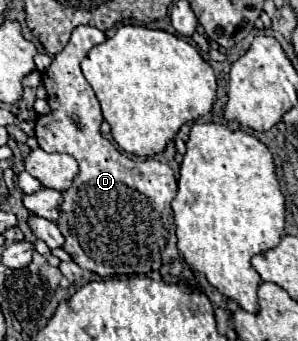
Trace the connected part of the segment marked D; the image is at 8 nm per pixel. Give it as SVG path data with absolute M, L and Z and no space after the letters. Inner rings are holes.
M78 25L72 31L72 37L68 45L52 59L52 65L42 73L42 83L48 91L48 105L52 107L50 115L40 115L36 119L36 139L44 151L56 151L56 153L68 153L72 155L78 165L80 173L74 179L72 187L62 193L64 203L60 209L60 221L58 227L66 239L64 251L70 253L70 257L82 267L88 269L96 275L110 277L110 275L146 275L152 271L158 271L164 263L164 259L174 261L178 259L178 249L176 249L176 235L174 235L174 213L170 207L170 201L176 197L178 185L174 171L156 161L156 159L132 159L126 153L118 151L108 139L100 135L100 123L102 111L100 103L90 87L90 83L84 79L80 71L80 61L86 57L86 53L102 43L106 35L90 25ZM72 115L80 117L80 127L72 123Z

